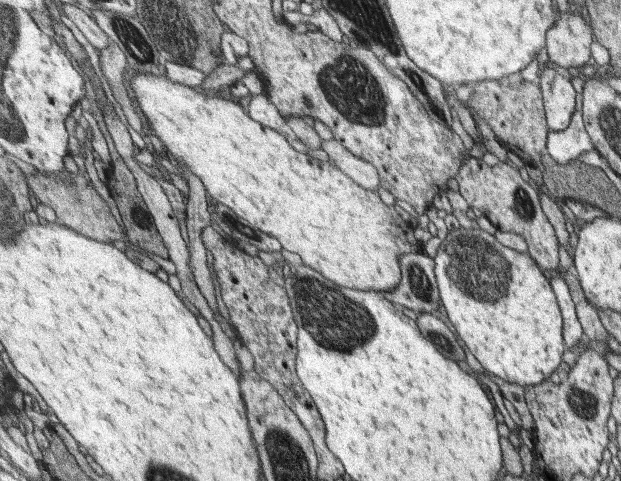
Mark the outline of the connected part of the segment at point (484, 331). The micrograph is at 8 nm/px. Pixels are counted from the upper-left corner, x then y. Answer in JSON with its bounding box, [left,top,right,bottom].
[434,231,565,386]

